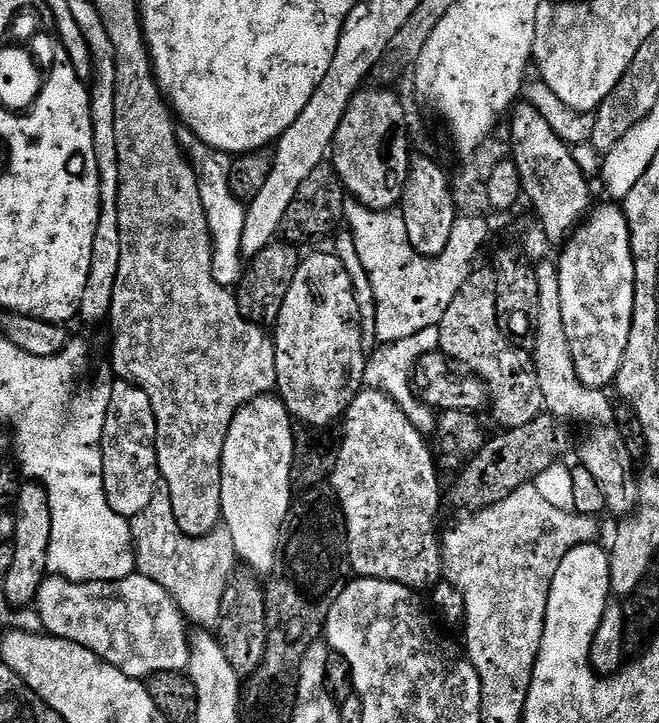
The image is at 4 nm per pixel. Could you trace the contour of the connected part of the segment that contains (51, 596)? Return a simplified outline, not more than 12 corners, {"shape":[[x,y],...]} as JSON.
{"shape":[[149,577],[44,578],[34,609],[131,680],[187,669],[189,625]]}

